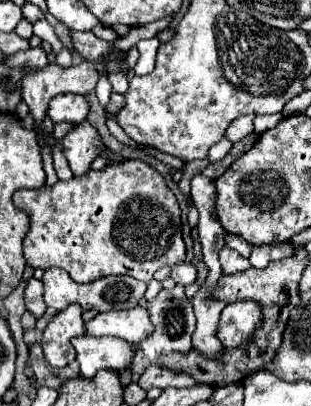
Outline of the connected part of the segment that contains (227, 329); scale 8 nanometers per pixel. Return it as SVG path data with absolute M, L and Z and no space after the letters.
M234 302L222 310L218 324L218 338L224 346L238 346L252 336L252 330L260 326L262 314L256 302Z

